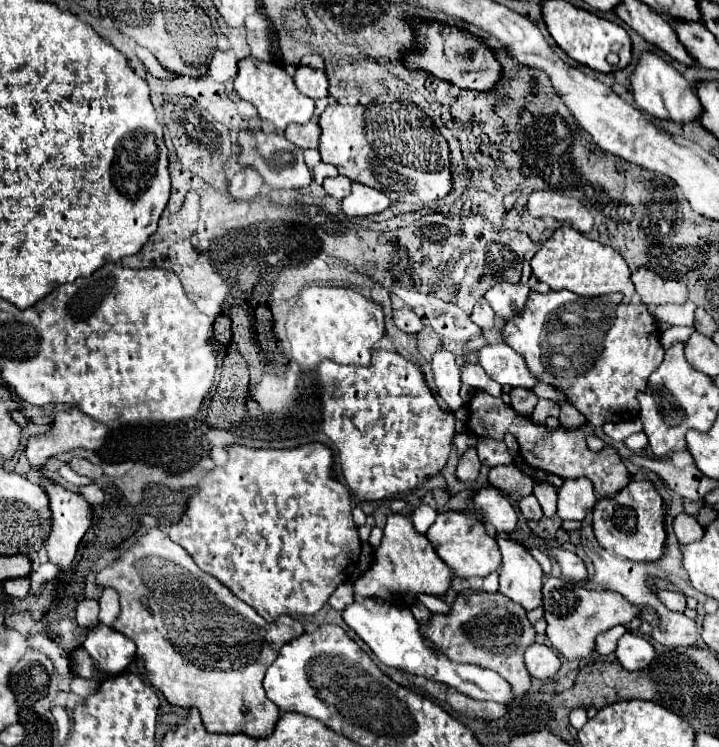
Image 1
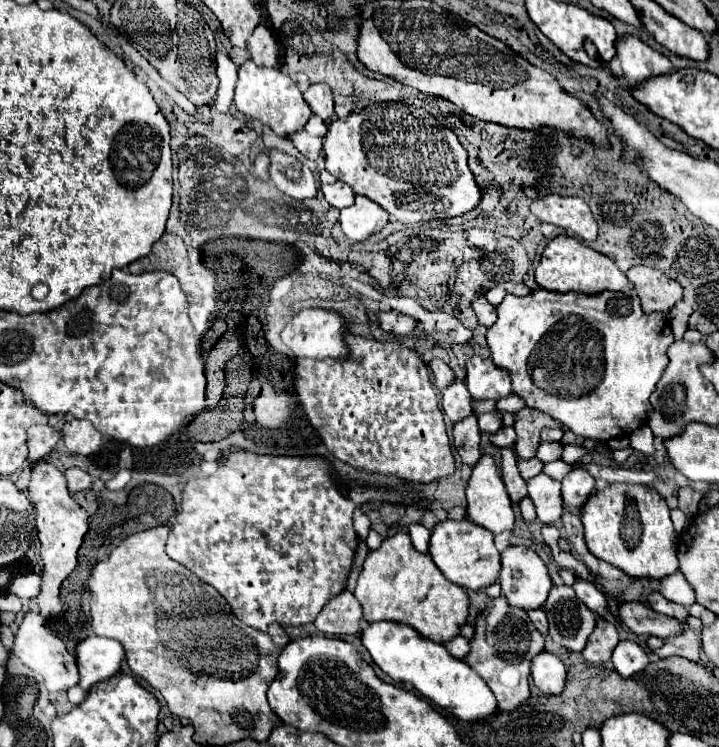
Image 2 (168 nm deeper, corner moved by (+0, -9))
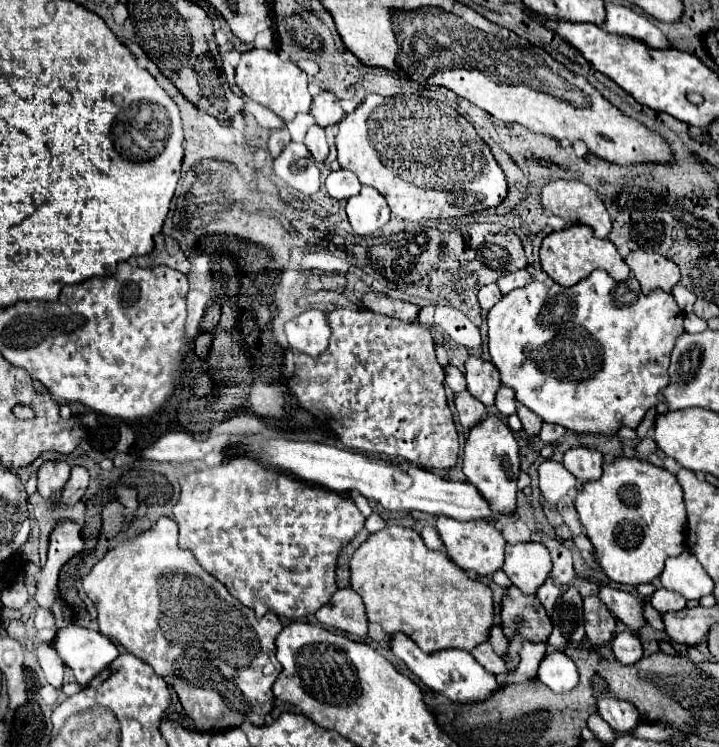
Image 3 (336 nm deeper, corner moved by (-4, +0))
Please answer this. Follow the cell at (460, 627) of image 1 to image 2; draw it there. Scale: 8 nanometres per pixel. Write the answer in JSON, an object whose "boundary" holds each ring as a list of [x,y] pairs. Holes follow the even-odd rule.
{"boundary":[[[497,597],[491,599],[491,605],[487,605],[487,609],[477,617],[471,653],[465,663],[475,669],[489,687],[493,687],[499,709],[513,711],[529,699],[529,667],[531,659],[543,651],[543,643],[545,639],[527,617],[527,611],[511,607],[505,597]]]}

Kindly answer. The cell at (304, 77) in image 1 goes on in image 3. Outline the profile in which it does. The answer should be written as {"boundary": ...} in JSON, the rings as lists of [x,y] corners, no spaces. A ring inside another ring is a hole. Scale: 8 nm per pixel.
{"boundary":[[[323,90],[319,92],[319,96],[313,98],[313,106],[311,106],[311,114],[315,116],[319,126],[329,126],[329,124],[337,124],[343,118],[343,110],[339,106],[339,100],[333,92]]]}

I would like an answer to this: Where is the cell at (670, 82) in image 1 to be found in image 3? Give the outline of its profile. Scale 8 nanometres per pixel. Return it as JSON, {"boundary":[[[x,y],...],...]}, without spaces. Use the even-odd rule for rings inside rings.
{"boundary":[[[605,4],[605,8],[607,8],[607,18],[605,18],[603,30],[619,36],[629,36],[655,50],[669,48],[669,42],[663,36],[663,32],[655,28],[655,24],[651,24],[647,16],[617,4]]]}

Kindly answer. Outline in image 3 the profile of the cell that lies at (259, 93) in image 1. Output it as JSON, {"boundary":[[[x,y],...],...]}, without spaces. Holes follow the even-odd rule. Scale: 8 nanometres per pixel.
{"boundary":[[[253,48],[249,52],[243,52],[241,62],[237,66],[235,82],[249,100],[269,108],[283,122],[291,122],[297,114],[309,112],[311,108],[311,94],[307,90],[307,82],[309,82],[307,74],[291,60],[281,60],[279,54],[273,50]]]}

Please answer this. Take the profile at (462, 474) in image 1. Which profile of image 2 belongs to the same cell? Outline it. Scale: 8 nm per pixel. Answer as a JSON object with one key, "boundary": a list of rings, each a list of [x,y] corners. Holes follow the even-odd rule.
{"boundary":[[[469,415],[453,425],[453,445],[463,463],[473,465],[481,457],[479,439],[481,431],[477,427],[477,415]]]}

